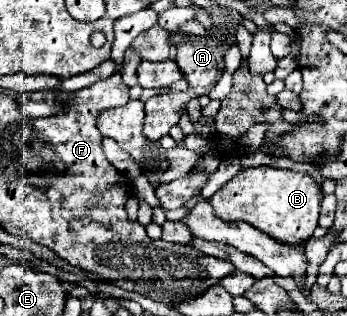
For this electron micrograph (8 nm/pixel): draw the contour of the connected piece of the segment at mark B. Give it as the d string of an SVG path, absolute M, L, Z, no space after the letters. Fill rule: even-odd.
M272 166L244 168L210 198L210 204L222 220L242 220L282 244L302 246L318 226L320 188L306 172Z

